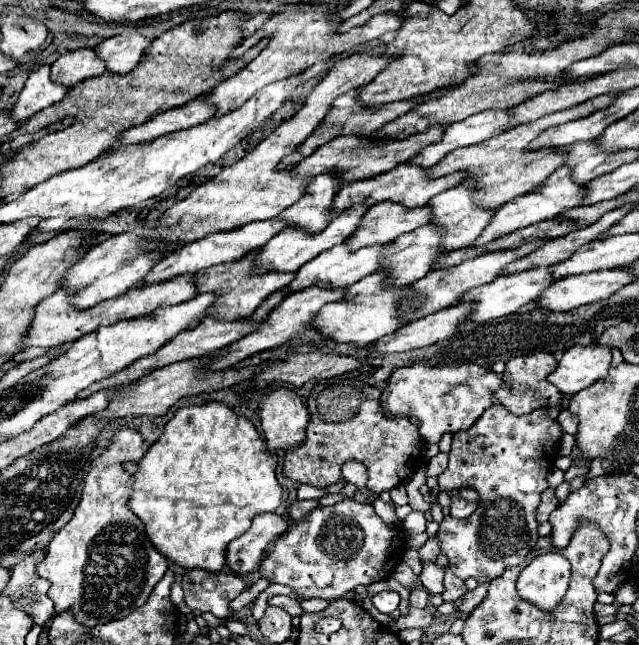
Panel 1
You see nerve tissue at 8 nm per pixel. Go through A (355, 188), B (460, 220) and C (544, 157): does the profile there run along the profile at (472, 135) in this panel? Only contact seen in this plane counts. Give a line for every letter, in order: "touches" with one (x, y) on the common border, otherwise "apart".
A: touches (419, 165)
B: apart
C: touches (470, 144)

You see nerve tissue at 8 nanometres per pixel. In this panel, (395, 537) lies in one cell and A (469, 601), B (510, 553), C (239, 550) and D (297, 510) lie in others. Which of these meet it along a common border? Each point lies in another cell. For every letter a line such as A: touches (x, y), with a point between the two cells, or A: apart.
A: apart
B: apart
C: touches (269, 546)
D: touches (305, 515)

